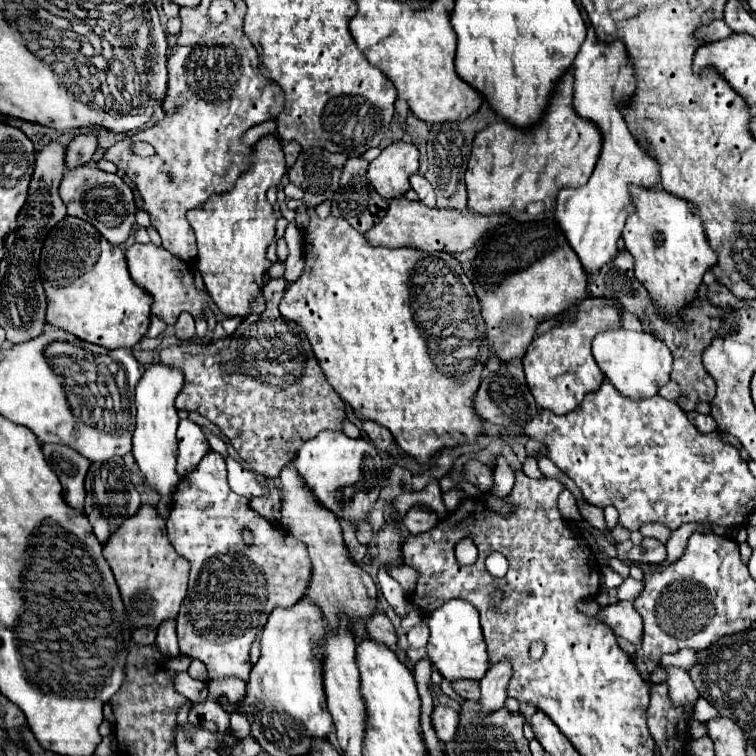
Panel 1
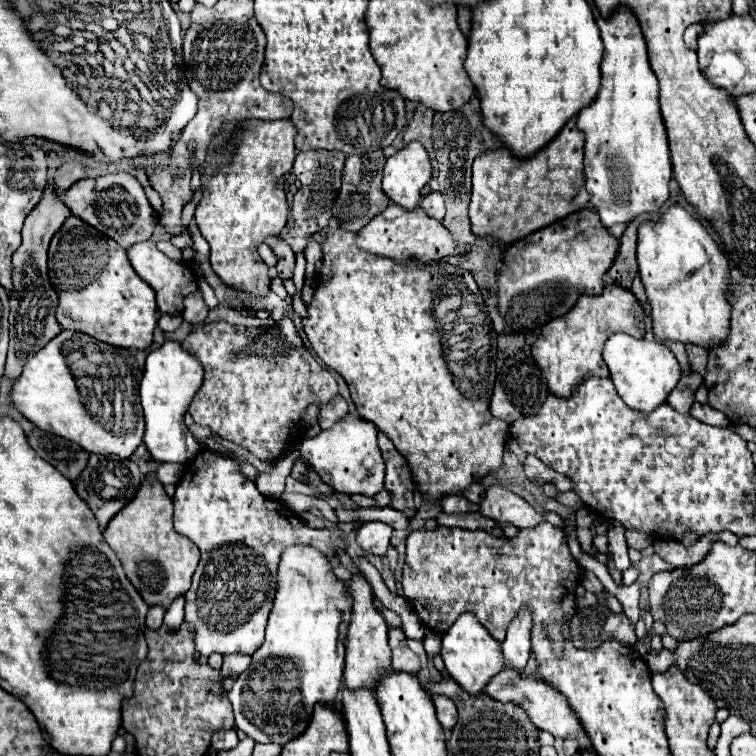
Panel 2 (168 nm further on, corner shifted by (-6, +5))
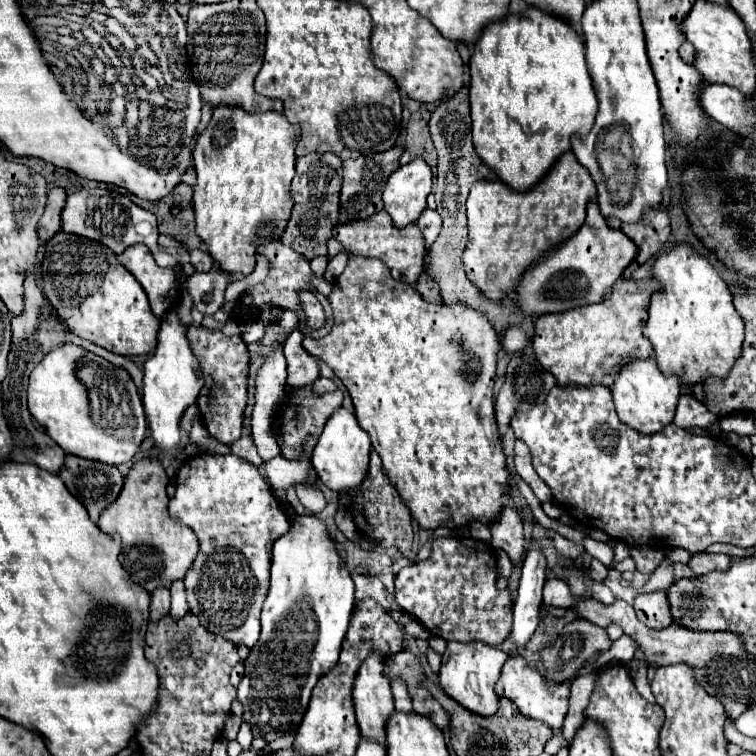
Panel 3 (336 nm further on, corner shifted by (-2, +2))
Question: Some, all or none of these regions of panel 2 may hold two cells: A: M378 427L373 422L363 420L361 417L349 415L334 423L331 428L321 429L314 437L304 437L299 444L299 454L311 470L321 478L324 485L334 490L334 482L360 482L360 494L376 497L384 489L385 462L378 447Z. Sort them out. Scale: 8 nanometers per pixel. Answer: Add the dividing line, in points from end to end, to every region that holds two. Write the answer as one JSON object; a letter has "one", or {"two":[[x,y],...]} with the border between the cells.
{"A":"one"}

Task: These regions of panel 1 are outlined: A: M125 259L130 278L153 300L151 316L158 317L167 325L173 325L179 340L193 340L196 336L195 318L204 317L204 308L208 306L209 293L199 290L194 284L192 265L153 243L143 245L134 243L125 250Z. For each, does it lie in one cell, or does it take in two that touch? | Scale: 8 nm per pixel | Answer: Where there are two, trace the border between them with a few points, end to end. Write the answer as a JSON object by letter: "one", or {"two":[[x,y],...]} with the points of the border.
{"A":{"two":[[194,318],[189,312],[184,311],[174,325]]}}

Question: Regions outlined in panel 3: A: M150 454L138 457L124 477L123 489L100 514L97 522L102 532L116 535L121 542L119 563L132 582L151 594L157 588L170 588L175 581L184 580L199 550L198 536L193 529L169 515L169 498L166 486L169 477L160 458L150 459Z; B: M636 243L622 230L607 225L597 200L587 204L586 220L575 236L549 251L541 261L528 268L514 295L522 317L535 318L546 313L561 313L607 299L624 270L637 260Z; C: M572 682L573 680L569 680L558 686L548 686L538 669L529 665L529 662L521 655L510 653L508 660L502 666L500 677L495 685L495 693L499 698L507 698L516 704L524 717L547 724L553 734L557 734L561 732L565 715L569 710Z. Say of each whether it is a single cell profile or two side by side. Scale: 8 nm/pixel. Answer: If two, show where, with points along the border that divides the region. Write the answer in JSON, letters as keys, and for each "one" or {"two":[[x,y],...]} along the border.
{"A":"one","B":"one","C":"one"}

